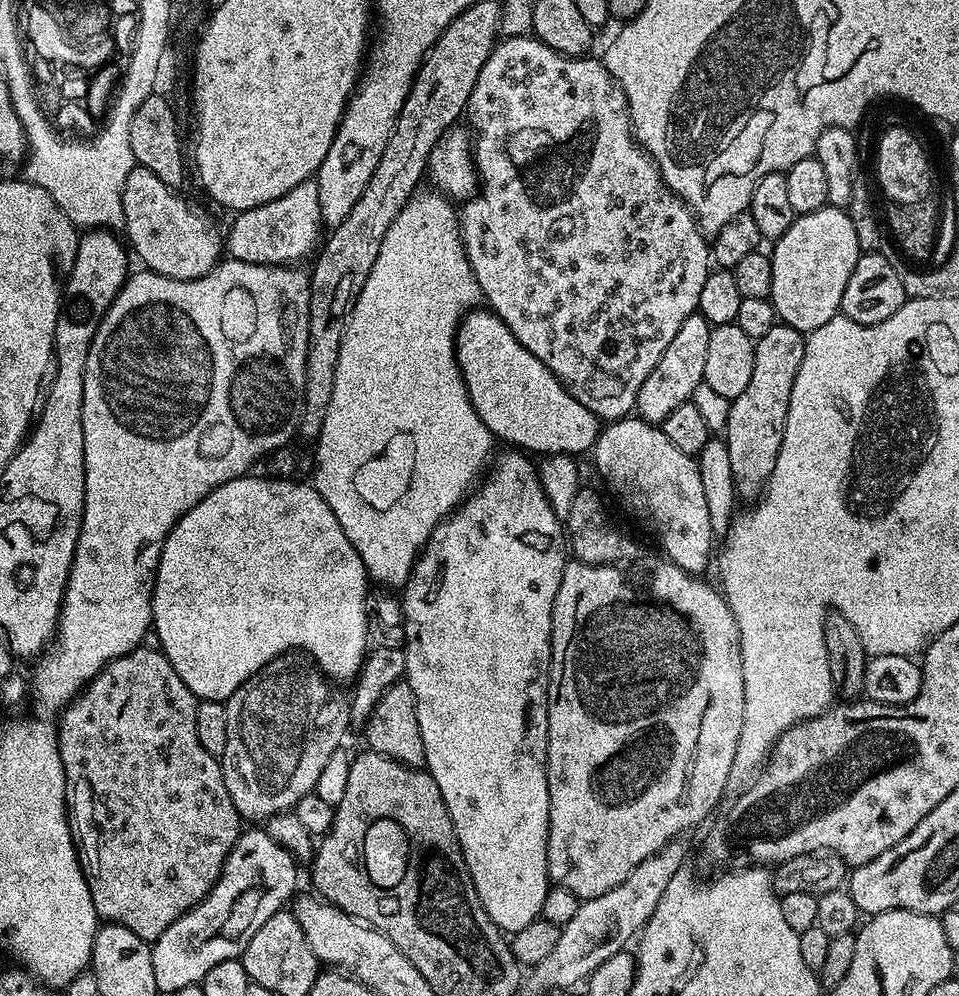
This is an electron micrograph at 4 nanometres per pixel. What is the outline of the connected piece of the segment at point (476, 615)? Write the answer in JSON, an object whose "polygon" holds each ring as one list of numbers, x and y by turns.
{"polygon":[[504,450,500,457,495,457,494,463,487,469,482,483,471,494,465,496,463,504,456,507,456,511,448,515,441,524,432,531,430,538,424,543,420,550,420,555,416,564,412,567,412,573,402,589,402,629,404,628,404,674,406,683,414,690,414,702,416,703,416,713,418,714,418,726,422,730,422,746,424,747,424,764,426,771,438,782,438,790,442,790,442,798,446,802,446,810,456,827,456,837,462,846,464,861,468,867,470,878,474,882,476,897,480,899,480,908,485,912,494,923,500,928,505,928,508,934,515,934,526,926,530,926,535,920,541,919,540,911,542,904,546,902,546,894,550,887,548,879,548,823,550,822,550,790,548,789,548,682,552,670,552,607,554,598,558,594,558,586,562,582,562,574,566,563,566,528,565,525,556,517,546,494,540,485,540,474,537,465,531,464,529,457,520,450]]}

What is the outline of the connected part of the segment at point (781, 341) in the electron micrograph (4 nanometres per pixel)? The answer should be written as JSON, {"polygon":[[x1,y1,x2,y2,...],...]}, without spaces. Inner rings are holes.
{"polygon":[[783,322,776,323,768,333,762,334,762,338,755,341,754,370,750,374,750,383,729,406,726,439,736,495,741,501,759,501,778,462,778,450,782,450,782,434,786,430,790,390,794,390,798,366,802,366,805,339,805,333]]}

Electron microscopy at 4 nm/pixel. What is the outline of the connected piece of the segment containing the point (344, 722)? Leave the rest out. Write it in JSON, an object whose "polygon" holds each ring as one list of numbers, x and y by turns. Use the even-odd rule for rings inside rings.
{"polygon":[[285,654,274,658,229,696,226,710,226,750,219,757,220,769,230,790,230,802,245,820,267,822,271,816,293,811,304,795,317,791,316,783,340,748,350,725,350,704,332,688,307,655]]}

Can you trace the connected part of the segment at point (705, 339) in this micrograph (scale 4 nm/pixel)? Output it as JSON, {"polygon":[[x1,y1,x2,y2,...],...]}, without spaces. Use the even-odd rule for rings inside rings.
{"polygon":[[702,315,688,316,682,322,678,334,674,334,670,346,666,346,666,354,658,358,658,366,650,370,650,378,642,382,636,398,635,415,648,424,663,425,666,418,670,418,670,410,678,410,678,406,689,403,695,388,704,383,706,370,706,349,710,342,713,325]]}

